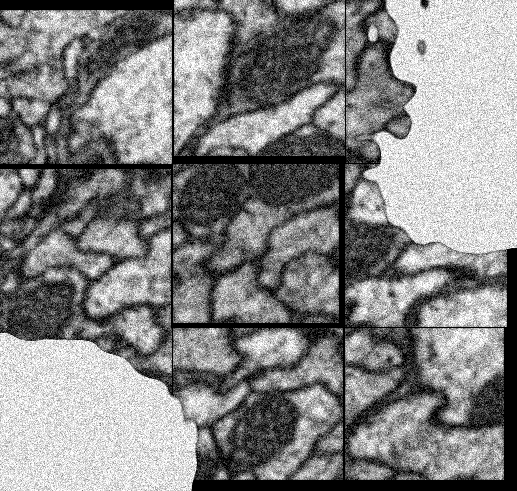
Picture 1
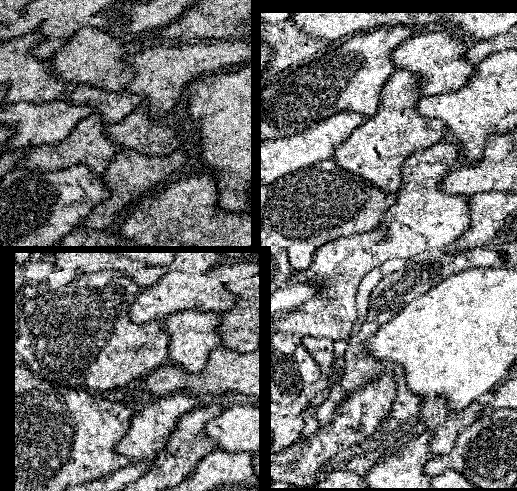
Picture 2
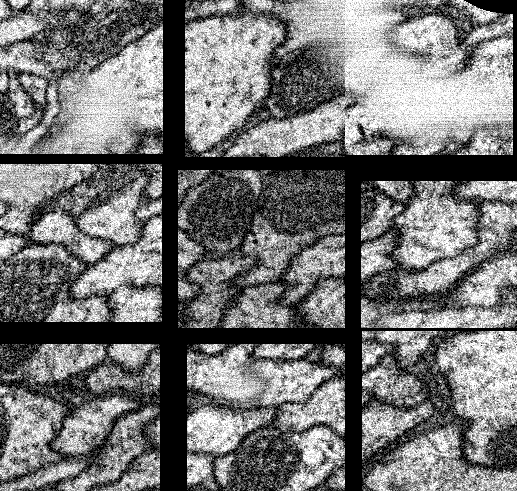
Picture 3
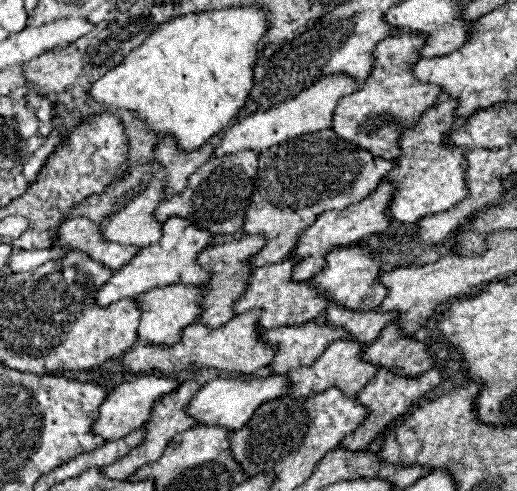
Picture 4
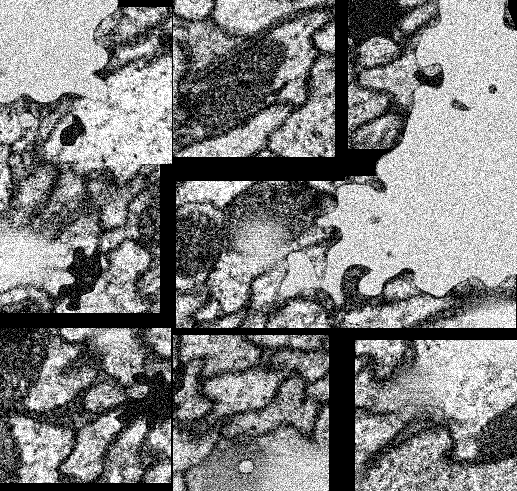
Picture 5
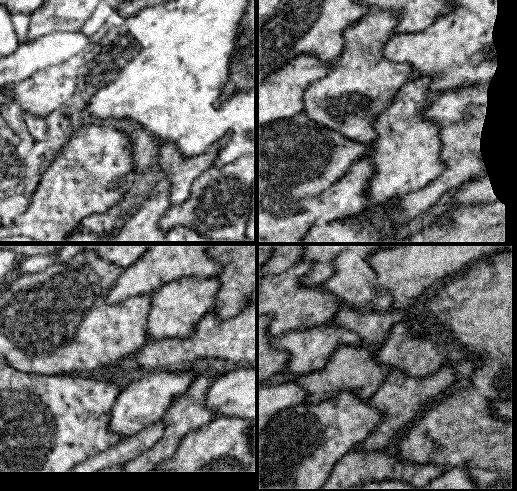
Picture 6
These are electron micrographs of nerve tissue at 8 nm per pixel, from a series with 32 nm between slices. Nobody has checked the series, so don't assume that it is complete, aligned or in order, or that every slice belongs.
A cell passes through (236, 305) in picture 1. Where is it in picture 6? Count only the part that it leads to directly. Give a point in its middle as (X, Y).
(292, 307)

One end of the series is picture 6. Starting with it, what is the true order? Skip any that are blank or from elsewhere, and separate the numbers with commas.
6, 4, 3, 2, 5, 1

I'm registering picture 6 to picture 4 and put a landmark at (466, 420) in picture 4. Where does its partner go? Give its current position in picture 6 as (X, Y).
(476, 420)

